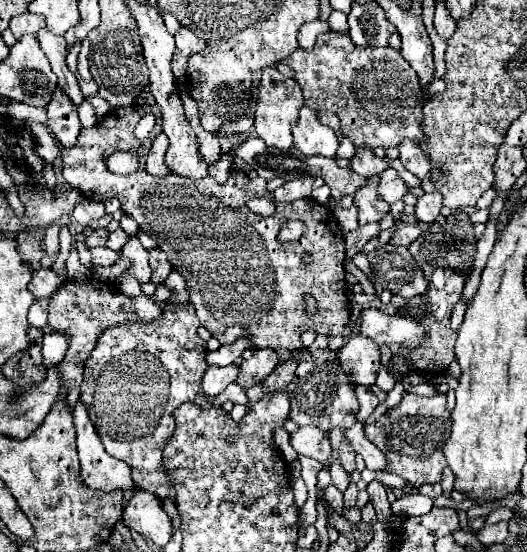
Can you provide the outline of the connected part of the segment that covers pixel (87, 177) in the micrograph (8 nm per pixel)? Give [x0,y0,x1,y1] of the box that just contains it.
[61,105,352,359]

